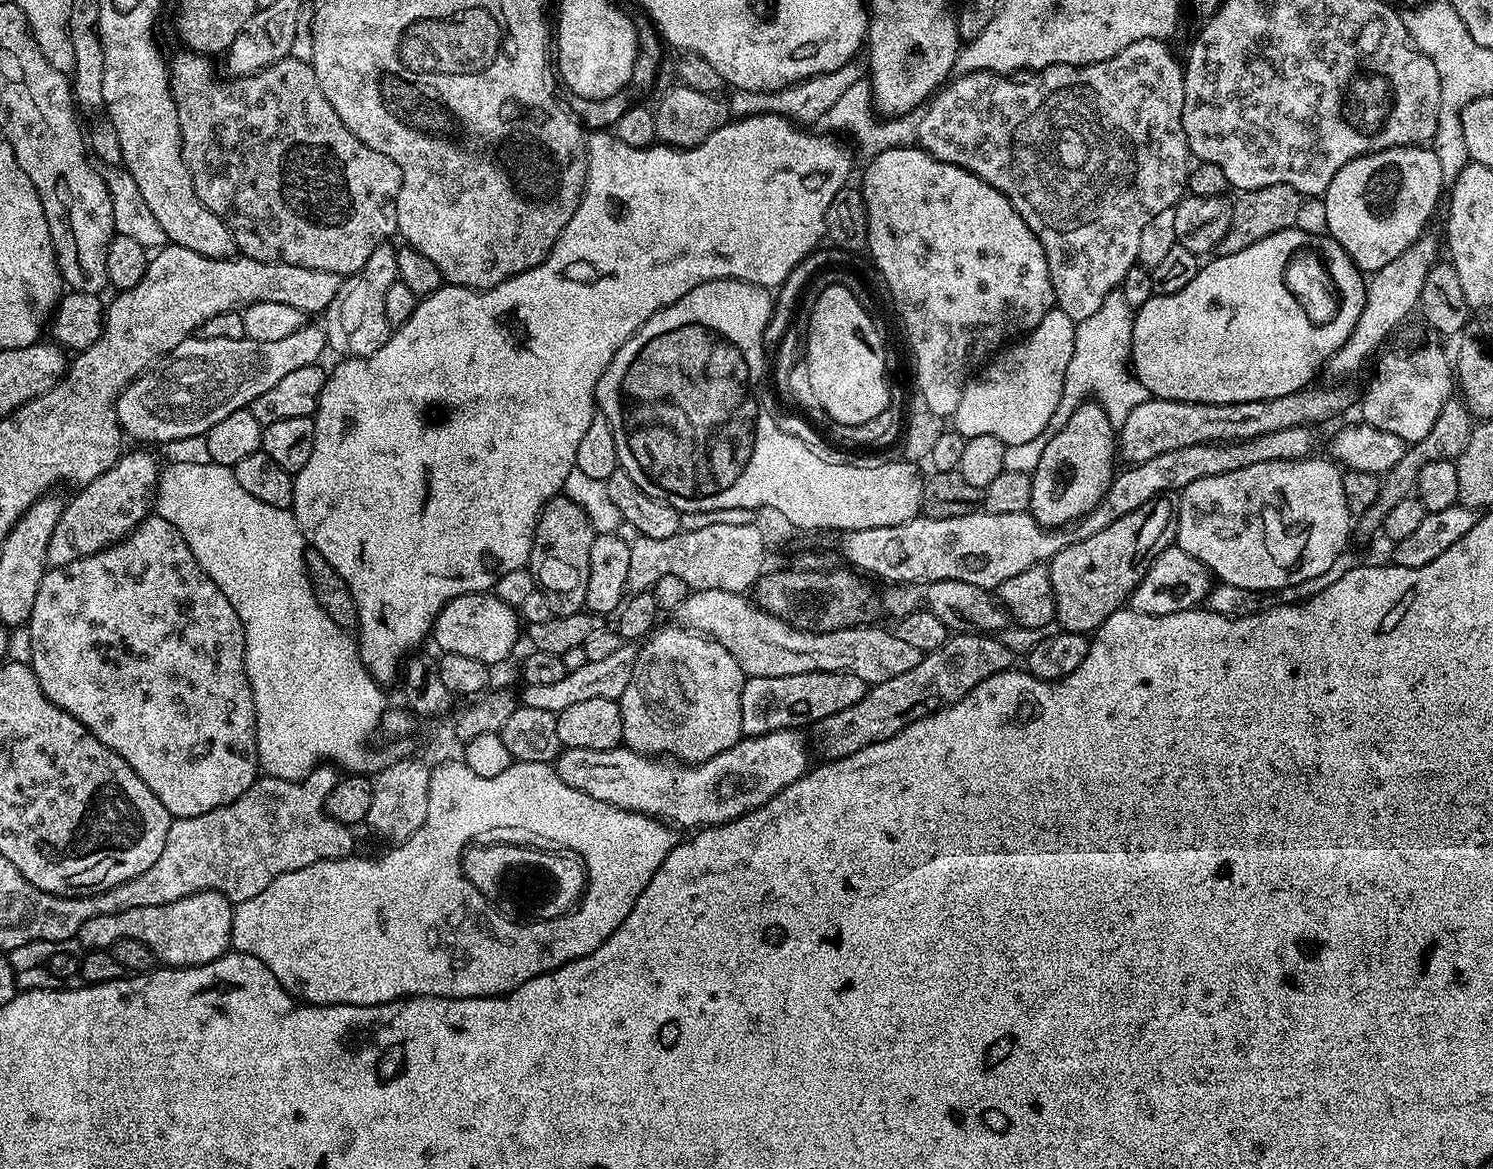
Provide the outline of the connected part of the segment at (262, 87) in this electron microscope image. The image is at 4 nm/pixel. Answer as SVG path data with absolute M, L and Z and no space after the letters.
M180 50L176 58L170 62L172 78L172 97L178 110L180 123L180 141L182 154L196 191L196 197L232 231L232 241L236 244L239 255L248 256L252 260L261 260L271 264L289 264L302 266L310 270L326 270L330 274L338 274L341 278L354 276L362 266L366 266L366 258L378 250L380 244L386 244L397 235L396 199L402 186L400 167L386 154L378 154L378 150L370 150L352 131L334 114L334 106L326 102L326 94L322 94L322 86L318 86L318 78L314 74L311 63L307 60L296 60L292 55L274 62L253 76L228 78L225 84L216 81L216 72L207 55L191 50Z

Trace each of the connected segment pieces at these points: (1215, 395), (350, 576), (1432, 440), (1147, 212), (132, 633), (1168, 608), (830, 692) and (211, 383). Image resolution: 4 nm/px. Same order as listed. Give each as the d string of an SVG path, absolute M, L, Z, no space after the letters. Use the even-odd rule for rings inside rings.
M1287 228L1281 232L1270 234L1254 246L1246 246L1246 250L1238 250L1238 254L1217 255L1209 259L1199 269L1196 277L1187 282L1182 290L1165 296L1155 295L1140 308L1135 309L1132 317L1132 358L1130 367L1138 382L1146 386L1149 397L1158 400L1181 400L1182 402L1198 402L1199 404L1233 404L1234 402L1258 402L1270 398L1282 398L1286 394L1303 392L1313 383L1319 372L1327 365L1328 360L1350 338L1350 330L1358 322L1358 314L1362 314L1364 305L1365 277L1356 263L1338 246L1338 242L1327 234L1310 234L1301 228Z
M758 114L757 116L741 116L733 119L731 122L722 124L716 128L714 134L710 134L710 138L706 138L706 142L702 142L697 148L674 148L659 142L653 144L650 148L635 148L626 142L622 142L611 131L597 131L595 134L588 136L588 180L584 183L584 193L578 202L578 210L574 210L574 218L570 218L570 222L564 227L562 234L558 238L558 242L554 242L554 246L549 250L547 258L537 268L526 270L522 274L512 276L498 286L485 288L483 290L462 288L459 284L445 283L434 294L423 297L417 303L414 314L410 314L407 322L399 325L393 331L386 342L386 346L382 346L382 350L378 350L374 354L366 357L354 356L341 359L339 361L340 365L336 369L331 369L328 372L328 380L322 386L322 394L318 398L318 406L316 407L314 417L316 421L314 450L310 453L310 462L306 462L306 466L302 466L302 470L295 473L292 481L294 498L292 499L291 509L292 513L296 515L296 521L302 530L305 541L311 547L316 548L318 554L322 554L322 558L326 558L326 562L330 562L332 569L338 574L342 574L342 582L346 582L350 586L350 594L356 603L358 633L360 632L360 636L358 635L360 657L366 666L366 670L380 685L388 686L388 683L395 676L397 679L398 673L401 671L402 665L410 652L408 644L420 644L423 640L427 641L429 639L433 622L438 618L441 610L448 605L449 600L453 600L459 596L465 596L471 592L487 592L495 589L496 580L502 573L527 565L528 555L532 549L536 520L540 516L540 511L555 496L563 493L566 478L572 473L572 469L576 467L578 442L582 442L582 434L586 434L586 429L590 427L592 417L597 415L598 408L595 394L596 387L598 386L598 378L602 378L602 374L606 370L606 366L610 366L614 354L618 354L618 350L622 350L624 343L648 319L654 314L658 314L662 309L670 307L674 302L678 302L678 298L690 294L690 290L694 290L694 286L705 284L711 280L743 280L746 284L758 284L761 288L776 290L780 288L790 272L803 259L821 247L822 241L825 239L828 231L828 207L830 206L830 202L834 202L834 194L838 194L838 190L849 183L848 175L852 172L853 153L850 151L847 143L844 143L845 145L839 144L836 140L839 139L835 135L821 134L819 131L809 130L807 127L801 126L786 119L785 116L779 116L778 114Z
M1463 399L1448 400L1446 406L1442 406L1442 414L1438 414L1438 422L1434 422L1430 434L1426 434L1426 438L1422 438L1418 443L1405 450L1402 459L1394 466L1390 466L1390 470L1386 470L1384 475L1380 477L1378 498L1374 498L1374 506L1370 506L1370 510L1363 512L1355 521L1355 535L1357 537L1359 535L1372 536L1375 532L1379 533L1383 529L1386 514L1390 514L1390 510L1394 510L1394 506L1398 506L1398 502L1409 499L1416 492L1418 474L1422 470L1422 466L1439 460L1455 462L1462 454L1462 450L1466 450L1466 442L1470 442L1473 427L1474 417L1464 404Z
M1146 38L1142 42L1130 42L1126 50L1114 54L1114 58L1106 58L1106 62L1094 62L1082 66L1055 64L1049 68L1039 69L1038 74L1029 75L1026 78L1029 78L1027 82L1022 81L1024 80L1022 78L1009 78L1007 75L994 72L966 72L957 75L951 83L943 87L923 109L924 117L919 117L918 120L916 138L919 147L942 162L953 164L962 170L970 170L970 174L994 186L994 190L1001 192L1010 202L1010 206L1014 206L1014 210L1022 214L1022 222L1030 226L1034 238L1038 238L1046 254L1050 282L1056 295L1055 307L1060 308L1076 323L1097 313L1105 298L1121 287L1126 272L1138 264L1138 241L1142 238L1142 229L1145 228L1146 222L1162 214L1162 210L1175 208L1188 187L1190 153L1186 130L1182 126L1184 70L1181 61L1176 61L1175 54L1167 48L1168 46L1165 41L1154 38Z
M150 514L130 535L113 544L104 552L93 556L84 556L80 560L70 562L70 566L48 568L42 582L38 586L38 598L34 598L34 610L27 625L30 630L30 646L32 647L32 673L38 678L38 686L46 694L54 706L66 710L82 726L86 726L114 754L118 754L130 765L150 786L150 790L166 806L166 810L175 819L194 818L198 814L210 814L210 810L221 808L224 804L234 802L250 790L250 786L258 778L258 761L256 758L256 707L252 697L252 687L244 669L244 631L242 622L226 602L226 594L214 586L214 582L198 566L198 558L190 554L190 546L186 546L186 538L166 522L166 518Z
M1169 546L1162 554L1155 556L1144 572L1142 582L1133 590L1130 607L1138 614L1161 616L1162 614L1178 614L1182 610L1201 607L1208 599L1208 592L1214 586L1214 577L1202 562L1190 558L1181 548Z
M807 672L790 674L786 678L749 676L742 686L742 733L745 737L750 737L765 736L767 732L807 729L807 724L815 726L822 718L830 718L830 714L838 714L842 710L850 710L850 706L858 706L869 687L862 678L858 678L858 674L849 672Z
M309 323L299 328L286 338L278 342L254 342L247 338L231 340L230 338L210 338L198 340L189 338L183 340L167 356L161 356L158 363L143 372L140 377L128 385L128 389L116 399L116 416L120 419L120 426L125 437L141 440L141 445L168 444L171 440L188 440L191 436L203 437L222 418L230 418L238 410L248 408L258 394L266 394L270 386L274 386L280 379L286 378L294 370L302 366L317 363L320 355L326 352L326 337L323 327L319 323Z

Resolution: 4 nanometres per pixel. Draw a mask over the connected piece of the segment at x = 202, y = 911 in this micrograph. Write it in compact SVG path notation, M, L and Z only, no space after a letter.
M195 892L186 898L178 898L178 902L166 902L166 906L138 906L138 910L122 910L118 914L102 914L98 918L90 918L90 922L82 926L78 939L88 950L110 950L119 940L142 942L161 965L170 968L193 968L199 964L214 962L229 951L232 942L233 911L232 901L227 900L220 892Z

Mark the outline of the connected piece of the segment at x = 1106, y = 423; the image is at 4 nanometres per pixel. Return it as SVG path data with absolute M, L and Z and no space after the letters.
M1085 402L1070 414L1066 426L1046 442L1042 458L1033 472L1030 511L1044 528L1062 528L1080 520L1100 504L1114 475L1112 459L1118 456L1118 436L1114 426L1095 402Z

